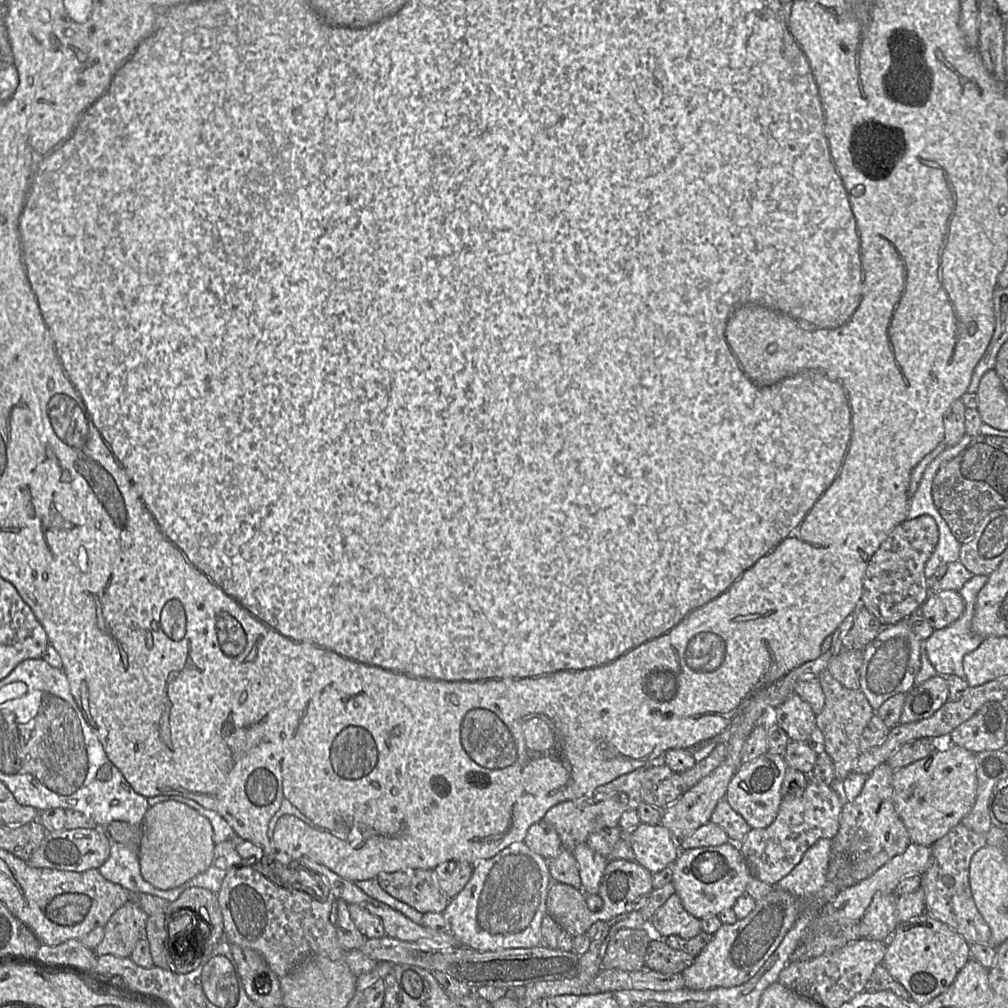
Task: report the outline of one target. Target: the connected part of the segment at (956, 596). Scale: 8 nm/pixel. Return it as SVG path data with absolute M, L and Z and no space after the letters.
M939 590L930 593L919 613L934 629L942 629L958 620L964 609L964 600L958 591Z

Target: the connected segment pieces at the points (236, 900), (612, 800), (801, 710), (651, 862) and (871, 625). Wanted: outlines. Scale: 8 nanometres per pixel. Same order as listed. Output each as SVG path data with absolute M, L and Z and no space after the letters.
M252 866L232 868L217 894L223 915L224 940L230 945L261 953L270 969L280 979L298 964L315 955L346 963L357 978L370 972L377 965L375 960L359 949L346 949L338 942L335 930L337 899L330 887L322 882L320 875L310 875L325 887L322 895L324 902L318 902L301 891L277 886Z
M646 767L635 769L607 784L598 786L579 799L562 802L550 808L542 821L557 832L564 850L572 850L578 844L584 843L591 834L616 827L625 811L637 809L642 802L641 787L645 770Z
M793 693L775 710L775 723L788 735L790 741L808 742L816 721L811 706Z
M640 823L627 834L634 852L634 861L651 873L671 867L681 851L680 841L661 824Z
M862 605L856 609L854 616L854 625L842 639L842 645L847 650L863 650L878 636L883 625Z

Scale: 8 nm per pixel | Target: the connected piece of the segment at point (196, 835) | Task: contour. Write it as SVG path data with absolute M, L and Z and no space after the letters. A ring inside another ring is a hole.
M165 800L150 806L142 822L142 840L138 850L142 877L160 890L177 888L205 872L212 863L215 843L210 821L190 806L175 800Z

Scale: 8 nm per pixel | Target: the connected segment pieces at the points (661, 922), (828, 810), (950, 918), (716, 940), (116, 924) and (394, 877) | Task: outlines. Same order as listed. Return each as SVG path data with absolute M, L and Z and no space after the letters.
M676 893L655 912L649 928L655 937L662 939L668 936L691 939L702 932L701 919L687 912Z
M809 779L800 797L782 800L775 820L766 828L751 829L739 849L750 877L775 886L802 860L805 852L820 839L834 839L844 803L837 792L824 782Z
M961 823L953 827L931 846L931 863L921 876L921 886L925 892L925 913L950 926L968 943L990 945L991 930L975 904L969 882L971 859L985 846L985 834L973 832Z
M774 887L770 893L756 901L754 909L748 916L734 924L723 925L713 934L708 945L681 973L685 988L709 990L744 984L762 968L777 950L787 933L794 927L801 912L801 903L793 894Z
M127 902L118 909L105 926L105 936L94 949L97 956L111 954L131 957L136 944L145 937L147 915L138 905Z
M434 869L381 873L375 879L380 887L393 898L422 914L443 913L450 901L439 886Z

